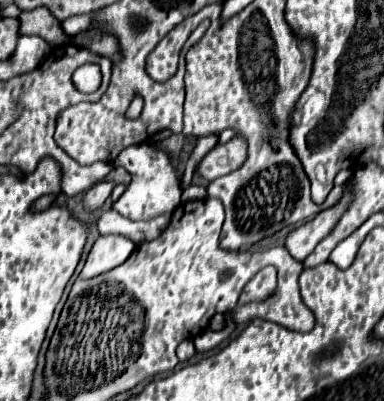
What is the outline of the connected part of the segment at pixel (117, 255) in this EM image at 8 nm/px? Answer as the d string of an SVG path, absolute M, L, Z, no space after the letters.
M116 234L100 236L88 254L80 278L94 278L98 274L104 274L120 266L134 252L134 248L136 244L124 236L116 236Z

